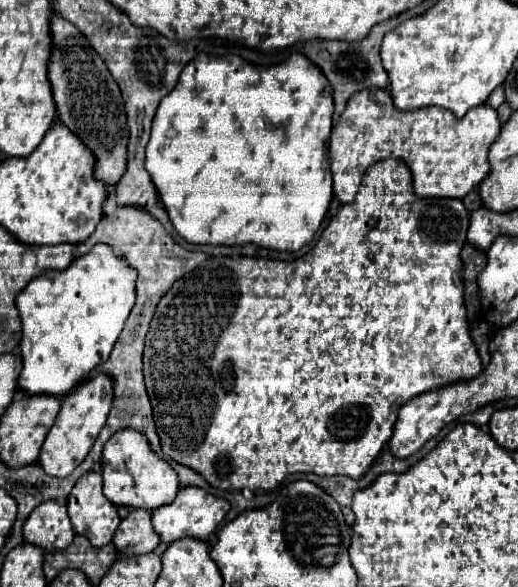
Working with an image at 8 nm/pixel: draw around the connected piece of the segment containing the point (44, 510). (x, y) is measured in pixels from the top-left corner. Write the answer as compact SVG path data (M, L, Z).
M40 503L24 523L24 539L44 551L66 549L74 539L74 527L64 503Z

